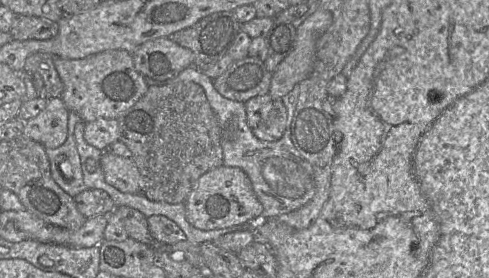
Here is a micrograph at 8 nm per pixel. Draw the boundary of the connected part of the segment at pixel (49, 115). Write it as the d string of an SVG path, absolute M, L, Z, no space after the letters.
M61 97L48 98L45 108L24 122L23 136L42 144L45 149L62 145L68 135L69 110Z

